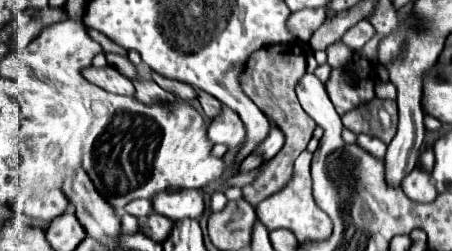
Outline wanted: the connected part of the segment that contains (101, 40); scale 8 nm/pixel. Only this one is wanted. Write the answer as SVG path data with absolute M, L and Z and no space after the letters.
M87 28L87 30L90 34L90 37L102 46L104 53L115 53L120 54L121 56L128 55L128 52L125 49L117 44L114 44L114 42L106 38L106 36L104 36L102 33L90 28Z

